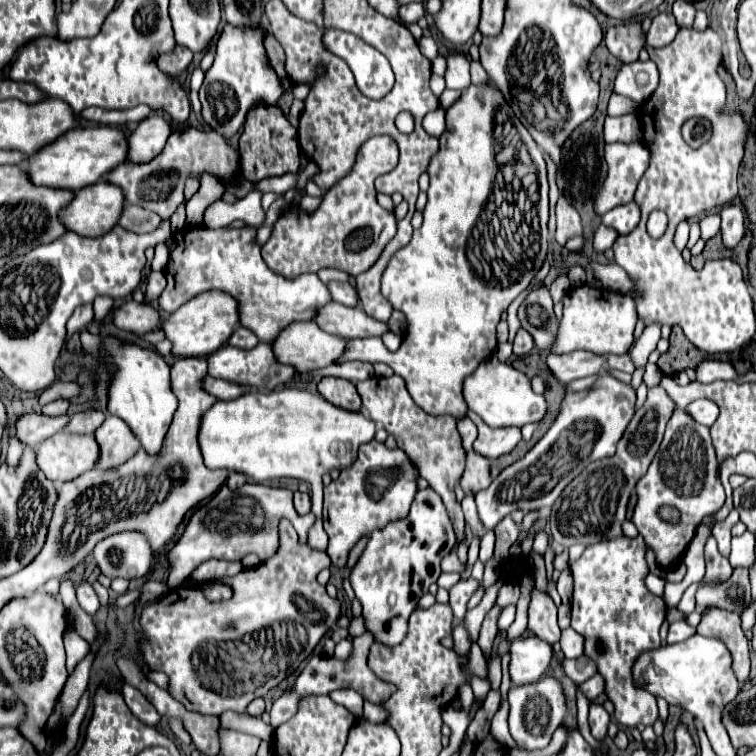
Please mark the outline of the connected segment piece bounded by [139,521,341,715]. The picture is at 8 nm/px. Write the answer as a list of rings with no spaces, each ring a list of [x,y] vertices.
[[[289,521],[279,525],[279,535],[281,545],[275,557],[267,559],[257,569],[243,569],[235,577],[221,579],[233,589],[233,597],[229,601],[207,603],[199,587],[177,587],[167,597],[143,607],[139,621],[147,641],[141,641],[139,645],[141,655],[153,671],[169,675],[169,693],[189,711],[203,715],[219,715],[223,711],[245,713],[253,699],[265,697],[267,691],[277,687],[283,679],[295,675],[311,657],[319,639],[335,627],[341,605],[337,599],[331,599],[325,587],[315,579],[321,565],[331,565],[329,555],[325,551],[315,551],[309,545],[301,545]]]

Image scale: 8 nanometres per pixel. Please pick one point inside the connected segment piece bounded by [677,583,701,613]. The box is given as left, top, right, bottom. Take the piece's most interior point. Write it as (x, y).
(687, 604)

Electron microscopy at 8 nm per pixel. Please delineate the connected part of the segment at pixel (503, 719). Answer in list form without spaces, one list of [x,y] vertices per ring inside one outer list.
[[[503,699],[503,701],[499,703],[497,713],[495,713],[493,719],[491,719],[491,733],[493,733],[503,745],[507,745],[507,748],[522,750],[522,748],[511,739],[511,735],[509,735],[509,731],[507,731],[507,709],[509,709],[509,705],[507,705],[507,701]]]

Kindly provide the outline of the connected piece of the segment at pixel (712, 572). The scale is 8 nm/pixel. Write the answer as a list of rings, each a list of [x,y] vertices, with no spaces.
[[[709,535],[707,543],[705,543],[705,563],[707,563],[707,575],[705,579],[715,579],[715,575],[723,575],[723,581],[727,581],[731,577],[731,563],[729,559],[725,559],[719,551],[717,551],[717,543],[715,539]]]

